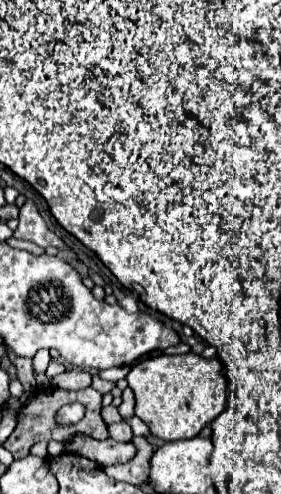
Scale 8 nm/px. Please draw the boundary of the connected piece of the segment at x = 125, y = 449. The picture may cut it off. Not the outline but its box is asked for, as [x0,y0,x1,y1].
[63,436,135,466]

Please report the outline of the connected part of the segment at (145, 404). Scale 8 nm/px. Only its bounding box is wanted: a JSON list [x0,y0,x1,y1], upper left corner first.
[127,352,227,442]

